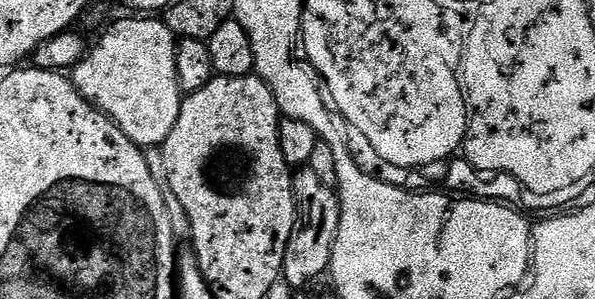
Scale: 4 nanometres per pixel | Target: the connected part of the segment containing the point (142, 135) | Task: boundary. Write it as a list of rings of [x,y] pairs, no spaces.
[[[138,18],[142,20],[118,20],[98,40],[98,45],[91,47],[81,62],[72,69],[72,79],[79,92],[94,107],[111,116],[128,134],[133,144],[143,150],[157,149],[165,144],[176,118],[180,118],[184,93],[176,68],[178,40],[176,34],[165,22],[158,18]]]

